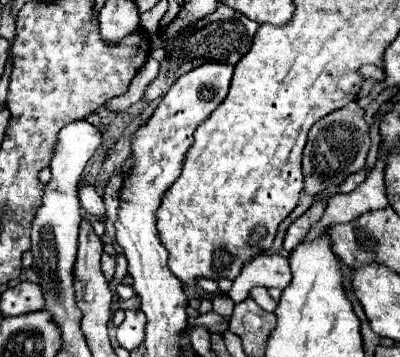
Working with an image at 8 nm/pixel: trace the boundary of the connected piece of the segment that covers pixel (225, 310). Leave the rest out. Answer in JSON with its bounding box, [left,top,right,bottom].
[212,294,234,320]

